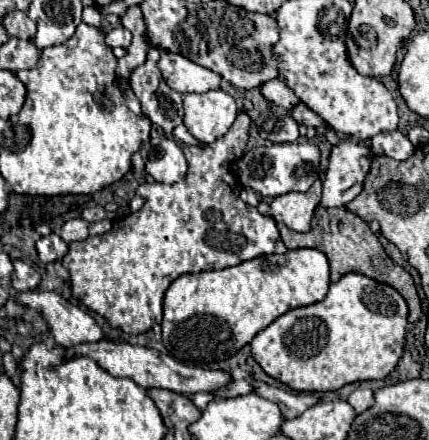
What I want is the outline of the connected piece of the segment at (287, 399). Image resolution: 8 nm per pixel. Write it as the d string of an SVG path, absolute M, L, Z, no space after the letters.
M255 380L255 392L271 402L275 402L287 420L291 418L297 418L301 416L307 408L315 406L321 402L319 394L309 394L309 392L287 392L283 388L275 388L275 386L269 386L261 380Z

